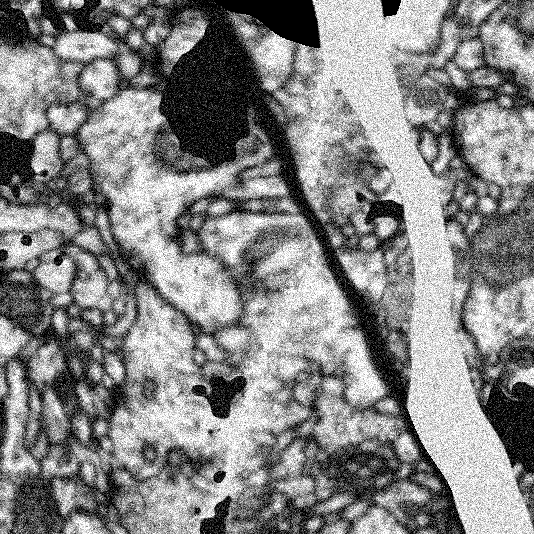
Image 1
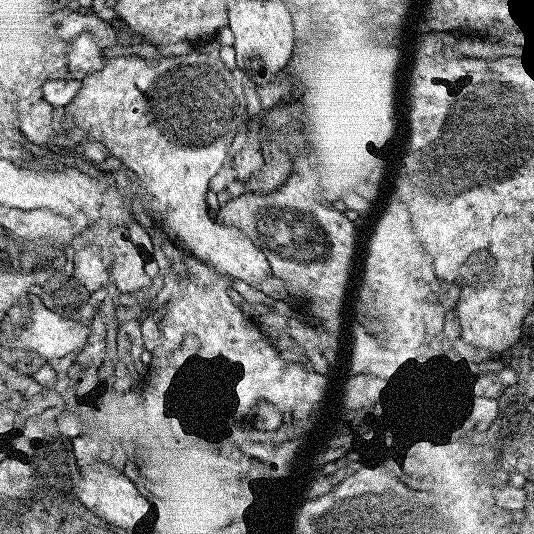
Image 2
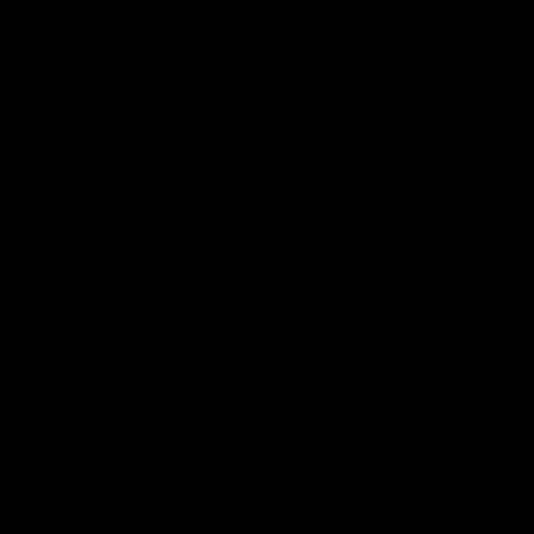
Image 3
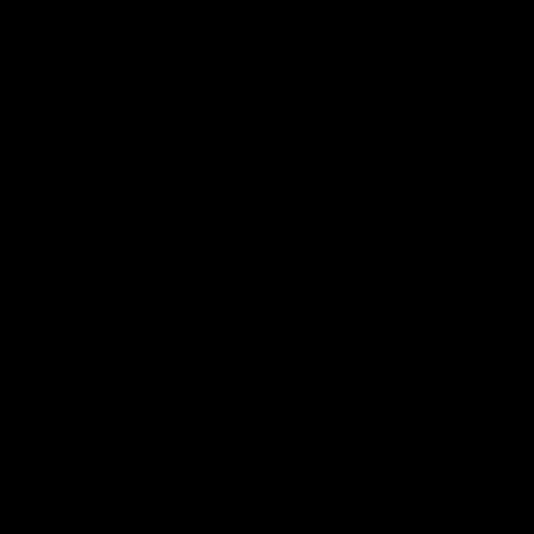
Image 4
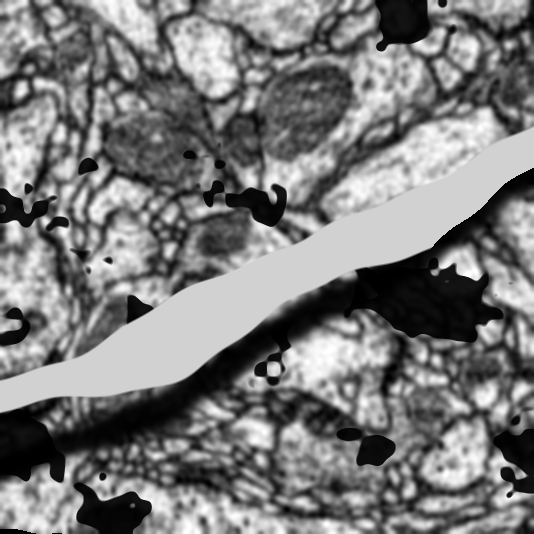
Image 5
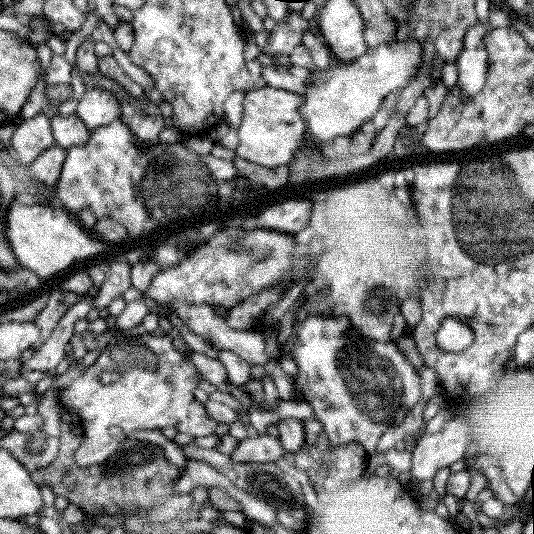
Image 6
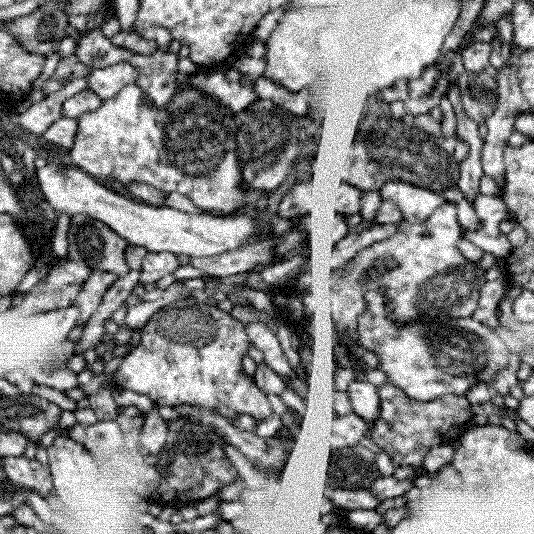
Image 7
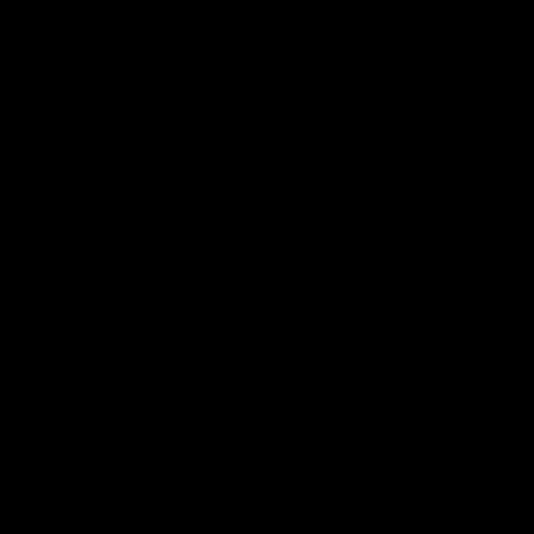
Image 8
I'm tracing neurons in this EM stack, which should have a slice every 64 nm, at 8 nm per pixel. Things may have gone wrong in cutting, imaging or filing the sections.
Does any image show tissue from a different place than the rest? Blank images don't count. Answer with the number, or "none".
none

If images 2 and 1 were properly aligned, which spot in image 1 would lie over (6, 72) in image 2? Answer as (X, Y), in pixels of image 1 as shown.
(17, 88)

